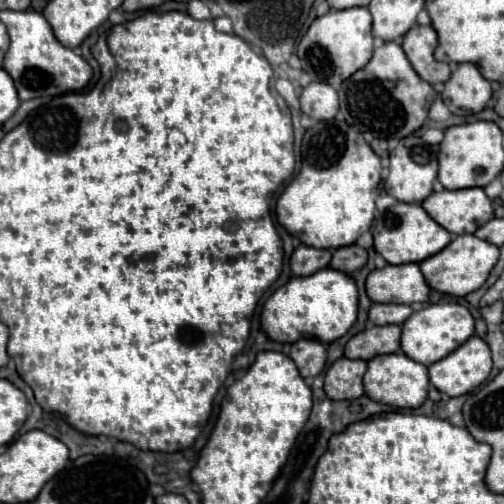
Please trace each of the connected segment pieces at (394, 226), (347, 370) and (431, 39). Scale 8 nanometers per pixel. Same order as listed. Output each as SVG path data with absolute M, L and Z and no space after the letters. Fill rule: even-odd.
M396 203L390 209L376 213L376 219L372 223L372 235L374 249L392 265L420 263L426 257L442 251L452 239L452 235L444 227L440 227L418 203Z
M338 359L330 365L324 377L324 391L332 399L358 399L364 393L362 375L366 371L366 361Z
M414 25L404 35L402 43L402 49L414 71L430 85L444 83L450 77L448 63L436 63L432 55L436 45L438 45L438 35L430 25Z

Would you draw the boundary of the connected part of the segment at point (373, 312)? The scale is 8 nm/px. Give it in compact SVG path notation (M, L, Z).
M372 305L368 319L372 325L402 325L408 317L412 315L412 307L410 305Z

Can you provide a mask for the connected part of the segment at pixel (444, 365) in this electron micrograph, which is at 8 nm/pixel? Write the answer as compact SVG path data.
M472 335L448 357L428 367L430 383L448 397L460 397L486 381L492 369L490 349L484 339Z

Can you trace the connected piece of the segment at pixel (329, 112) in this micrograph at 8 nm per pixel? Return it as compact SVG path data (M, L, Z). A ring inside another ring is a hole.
M310 83L308 87L302 89L300 109L304 115L316 121L334 119L334 115L338 113L338 95L330 85Z

